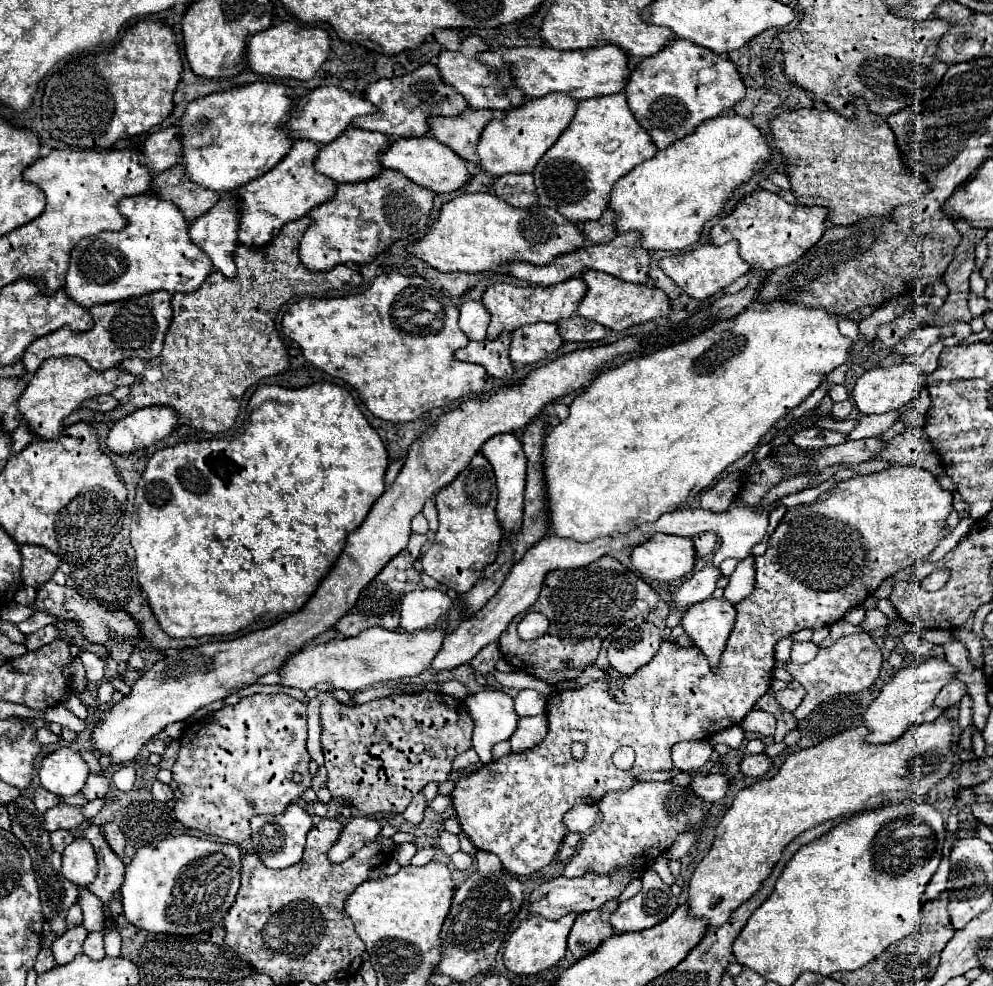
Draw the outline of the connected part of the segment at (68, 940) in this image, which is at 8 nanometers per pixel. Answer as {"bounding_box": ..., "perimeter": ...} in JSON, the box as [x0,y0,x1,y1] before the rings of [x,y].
{"bounding_box":[52,926,88,966],"perimeter":[[[78,926],[78,928],[66,930],[64,936],[60,936],[60,938],[52,944],[52,954],[54,954],[58,966],[72,962],[72,960],[82,952],[82,944],[84,944],[84,940],[86,940],[86,934],[88,934],[88,932],[86,932],[82,926]]]}

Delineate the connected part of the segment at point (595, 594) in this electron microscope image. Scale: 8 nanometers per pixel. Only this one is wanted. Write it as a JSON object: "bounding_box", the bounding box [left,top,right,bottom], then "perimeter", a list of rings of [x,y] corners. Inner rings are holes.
{"bounding_box":[498,556,658,684],"perimeter":[[[604,556],[578,570],[550,572],[544,580],[538,600],[510,622],[498,644],[506,662],[510,662],[510,666],[518,672],[546,680],[548,684],[574,680],[582,674],[582,670],[586,670],[586,666],[596,660],[602,642],[620,624],[634,618],[646,618],[646,614],[656,608],[658,600],[658,592],[650,588],[642,578],[624,568],[616,558]],[[528,612],[544,614],[550,626],[540,638],[524,642],[520,640],[516,626]],[[564,660],[572,660],[570,670],[564,666]]]}

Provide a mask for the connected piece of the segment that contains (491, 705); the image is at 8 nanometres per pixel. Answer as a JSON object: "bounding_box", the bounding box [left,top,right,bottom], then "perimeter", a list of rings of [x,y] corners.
{"bounding_box":[464,690,516,764],"perimeter":[[[482,690],[470,694],[464,704],[474,722],[474,750],[480,762],[488,764],[493,761],[492,746],[508,740],[516,730],[514,700],[502,690]]]}

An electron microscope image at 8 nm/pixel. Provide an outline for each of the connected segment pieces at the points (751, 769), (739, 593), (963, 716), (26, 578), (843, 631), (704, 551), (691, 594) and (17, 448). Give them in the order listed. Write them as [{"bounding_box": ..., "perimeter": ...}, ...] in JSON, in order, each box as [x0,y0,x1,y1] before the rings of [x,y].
[{"bounding_box":[740,754,772,778],"perimeter":[[[754,754],[754,756],[742,758],[740,772],[750,778],[762,778],[770,770],[770,766],[772,766],[772,762],[766,754]]]},{"bounding_box":[724,556,754,604],"perimeter":[[[754,556],[744,558],[738,568],[732,572],[728,586],[724,588],[724,600],[730,604],[738,604],[754,590]]]},{"bounding_box":[958,693,972,731],"perimeter":[[[966,693],[960,701],[959,707],[958,724],[960,726],[961,731],[964,731],[964,729],[966,729],[972,723],[972,705],[972,698],[968,693]]]},{"bounding_box":[20,546,60,588],"perimeter":[[[20,546],[20,554],[22,582],[32,588],[40,588],[42,584],[46,584],[60,566],[60,560],[44,546]]]},{"bounding_box":[818,620,862,648],"perimeter":[[[839,620],[829,628],[830,635],[818,645],[820,648],[828,648],[839,638],[862,631],[859,625],[852,625],[844,620]]]},{"bounding_box":[692,532,716,558],"perimeter":[[[700,532],[700,534],[692,536],[692,540],[694,540],[694,546],[696,546],[698,558],[708,556],[716,546],[716,534],[712,534],[712,532]]]},{"bounding_box":[672,568,720,616],"perimeter":[[[702,568],[698,572],[692,574],[692,578],[684,580],[684,584],[676,590],[672,602],[674,602],[674,610],[684,616],[684,612],[698,604],[698,602],[704,602],[706,598],[712,596],[712,592],[716,590],[716,580],[720,576],[720,570],[718,568]]]},{"bounding_box":[12,422,34,452],"perimeter":[[[22,422],[14,432],[12,432],[12,452],[22,452],[32,440],[34,440],[34,434],[32,434],[32,430],[28,430],[28,424],[26,422]]]}]

